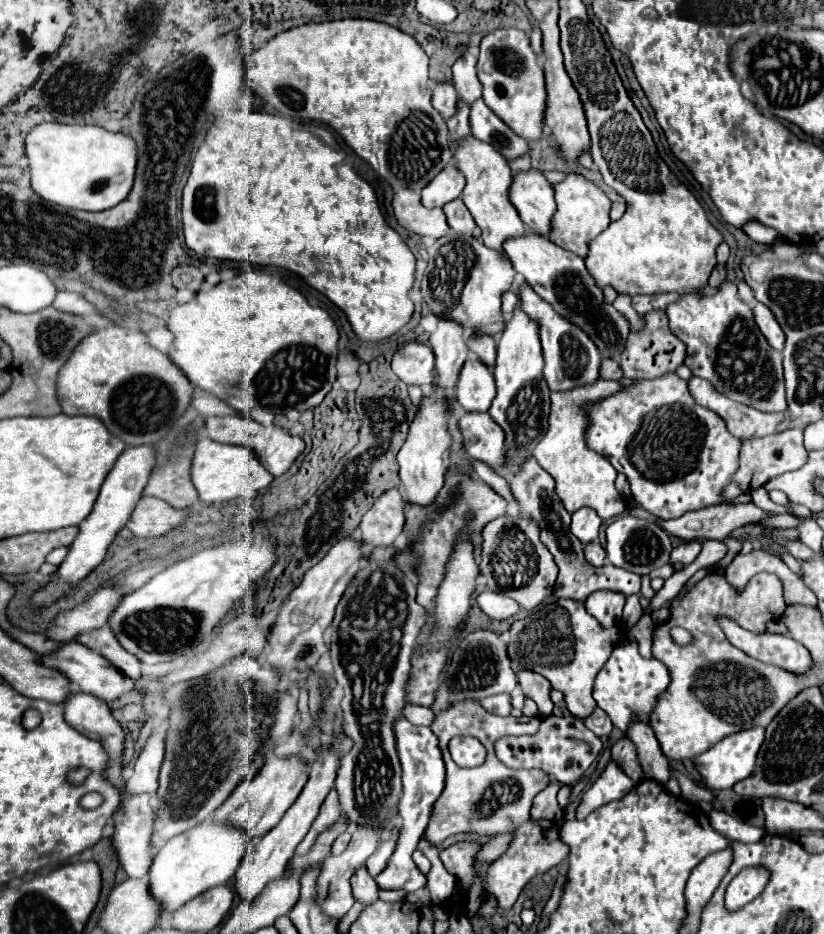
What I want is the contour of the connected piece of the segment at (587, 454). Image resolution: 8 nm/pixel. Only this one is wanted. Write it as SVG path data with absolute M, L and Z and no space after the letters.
M598 380L598 384L592 384L590 388L576 388L574 392L550 394L548 430L536 444L532 456L556 480L556 494L560 496L564 508L570 514L582 506L590 506L606 522L610 518L620 516L626 510L622 496L614 488L614 480L618 472L606 458L594 456L594 452L586 446L586 430L590 426L588 408L608 396L614 396L614 392L620 392L620 390L624 390L624 386L618 382Z

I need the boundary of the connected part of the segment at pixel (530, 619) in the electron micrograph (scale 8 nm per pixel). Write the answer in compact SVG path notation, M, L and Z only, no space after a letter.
M556 600L542 606L538 612L526 616L516 634L516 652L520 660L526 660L526 668L542 674L554 690L564 694L566 708L576 718L586 718L594 712L596 702L592 698L592 684L602 664L610 658L610 652L625 636L618 626L604 628L594 616L584 610L582 602Z

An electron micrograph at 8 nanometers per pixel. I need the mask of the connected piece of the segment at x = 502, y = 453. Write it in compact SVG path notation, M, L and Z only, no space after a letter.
M488 412L486 416L464 414L460 418L460 432L470 458L488 464L492 470L506 464L506 434Z

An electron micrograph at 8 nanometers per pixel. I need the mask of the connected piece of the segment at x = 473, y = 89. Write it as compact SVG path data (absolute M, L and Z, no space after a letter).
M464 54L452 66L452 84L464 104L474 104L482 98L482 84L476 76L476 56Z

